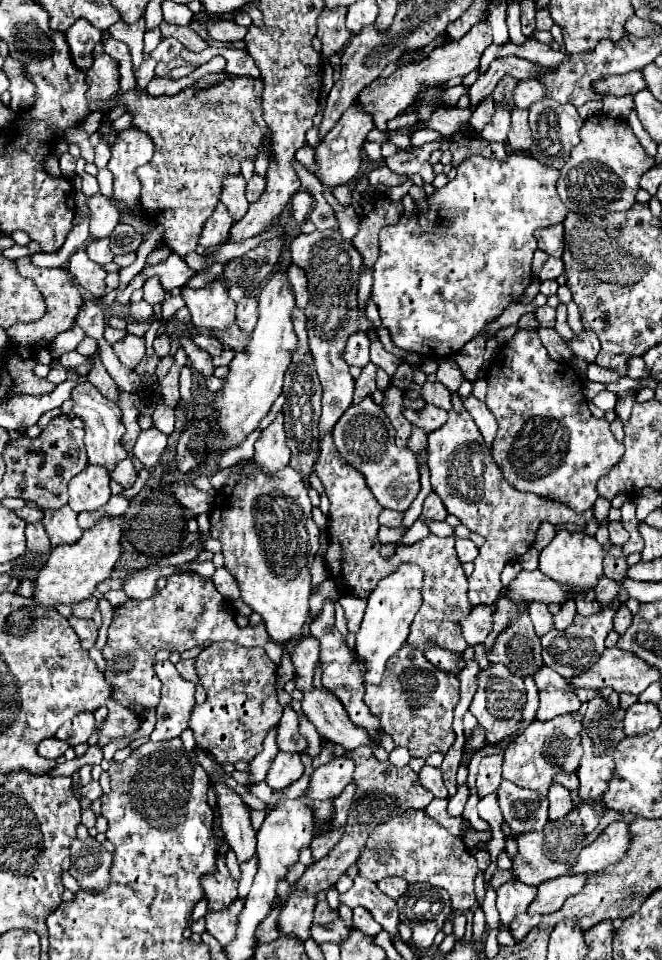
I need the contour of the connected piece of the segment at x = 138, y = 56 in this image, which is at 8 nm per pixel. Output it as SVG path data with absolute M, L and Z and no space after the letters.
M119 20L115 26L108 29L113 38L125 42L131 48L133 64L139 66L143 60L143 34L145 34L145 20L137 20L137 24L127 24Z

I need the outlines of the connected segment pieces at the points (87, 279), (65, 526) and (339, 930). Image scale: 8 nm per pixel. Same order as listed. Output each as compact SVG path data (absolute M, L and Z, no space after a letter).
M83 248L69 258L69 274L95 298L105 296L105 270L91 262Z
M65 504L57 510L43 510L45 518L43 518L43 526L49 534L51 546L59 546L59 544L75 544L83 530L77 524L77 514Z
M341 918L333 920L331 924L325 924L325 926L319 926L319 924L311 924L311 938L317 942L317 944L323 944L323 942L333 942L333 944L339 944L341 938L345 938L345 934L349 934L351 930L343 924Z

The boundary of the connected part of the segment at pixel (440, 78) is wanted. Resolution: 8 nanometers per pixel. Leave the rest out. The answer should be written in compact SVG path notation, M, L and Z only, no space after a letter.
M479 22L477 26L473 26L461 40L449 42L441 48L435 48L431 52L431 56L427 60L423 60L421 64L413 64L413 66L405 66L401 70L395 70L391 76L387 78L377 78L375 82L371 82L359 96L359 104L373 114L375 124L380 131L387 131L387 120L394 118L403 112L408 106L409 102L413 102L413 98L429 86L447 82L455 76L467 76L469 72L473 72L479 66L479 60L485 52L487 46L493 44L491 38L491 26L489 22Z

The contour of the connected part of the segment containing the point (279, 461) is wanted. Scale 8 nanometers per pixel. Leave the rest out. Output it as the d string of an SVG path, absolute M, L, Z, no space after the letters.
M279 412L277 418L259 434L259 440L255 442L255 456L253 460L261 470L267 474L273 474L285 464L289 464L289 448L285 444L285 430L283 430L283 414Z

